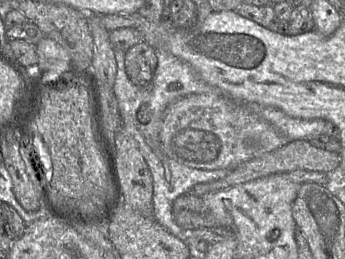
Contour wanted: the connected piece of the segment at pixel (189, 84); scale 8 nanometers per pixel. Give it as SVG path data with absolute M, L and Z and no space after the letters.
M114 49L117 72L113 89L123 127L137 142L140 153L144 158L152 177L154 219L167 231L185 243L186 230L179 227L173 219L173 202L177 197L189 193L190 190L197 184L224 179L231 170L195 169L167 157L162 152L160 142L163 112L170 103L185 96L191 94L222 92L206 83L191 65L177 58L169 51L165 49L155 49L155 52L157 57L157 66L151 83L147 86L137 86L127 75L125 52L120 49Z

